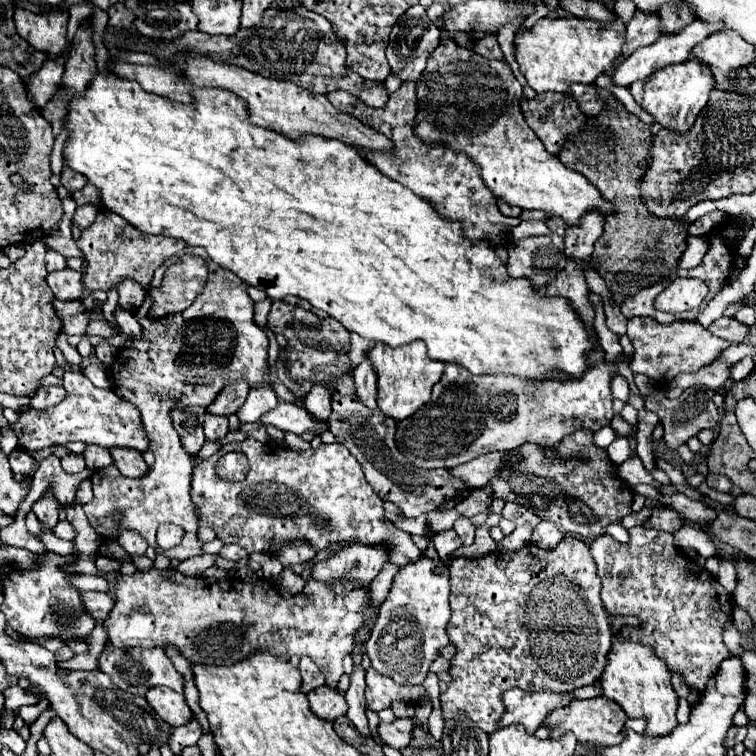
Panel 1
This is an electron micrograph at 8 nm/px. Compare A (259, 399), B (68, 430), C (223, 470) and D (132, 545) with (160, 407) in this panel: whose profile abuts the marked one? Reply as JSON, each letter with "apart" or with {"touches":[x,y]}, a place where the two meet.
{"A":{"touches":[259,383]},"B":{"touches":[133,405]},"C":"apart","D":{"touches":[136,532]}}

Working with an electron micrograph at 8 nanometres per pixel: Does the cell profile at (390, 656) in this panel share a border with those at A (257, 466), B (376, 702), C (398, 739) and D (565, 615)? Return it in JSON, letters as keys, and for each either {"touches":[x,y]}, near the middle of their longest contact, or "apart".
{"A":{"touches":[412,561]},"B":{"touches":[393,678]},"C":"apart","D":{"touches":[449,605]}}

